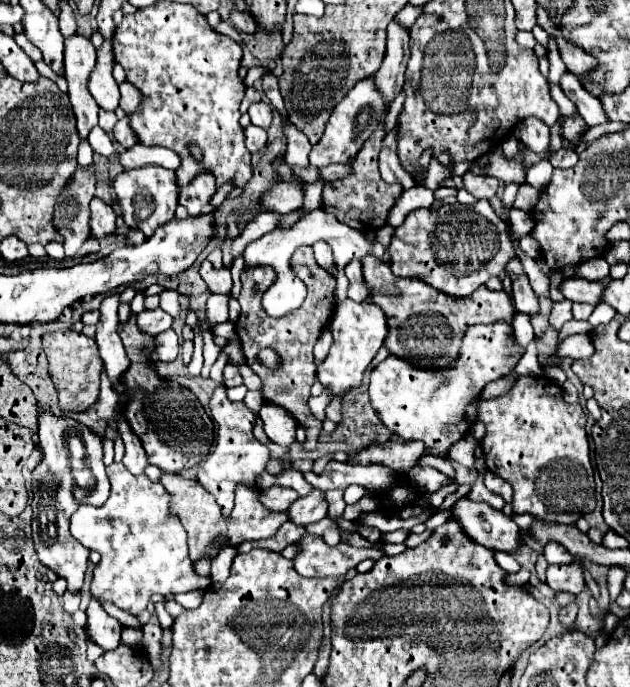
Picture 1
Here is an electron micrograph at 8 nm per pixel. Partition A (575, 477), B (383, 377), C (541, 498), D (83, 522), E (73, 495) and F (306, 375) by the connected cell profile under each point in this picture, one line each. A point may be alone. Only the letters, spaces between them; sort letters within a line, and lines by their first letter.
A C
B
D
E
F

